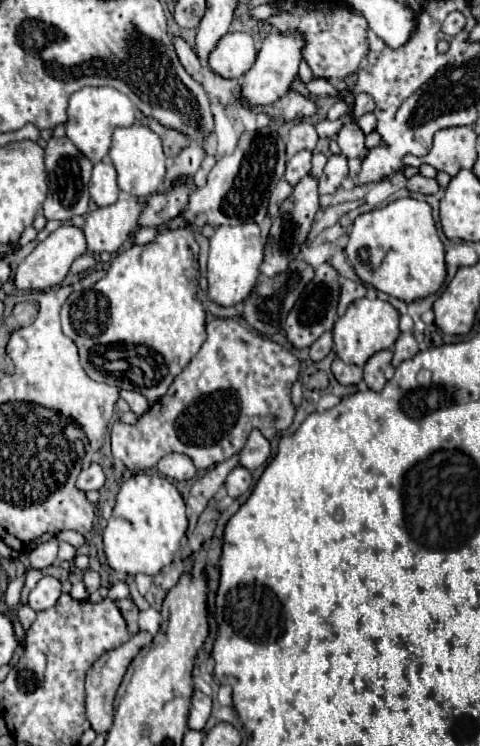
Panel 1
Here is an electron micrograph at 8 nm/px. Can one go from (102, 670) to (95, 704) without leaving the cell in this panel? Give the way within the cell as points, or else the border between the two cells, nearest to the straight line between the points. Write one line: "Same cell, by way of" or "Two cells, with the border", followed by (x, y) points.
Same cell, by way of (104, 687)

